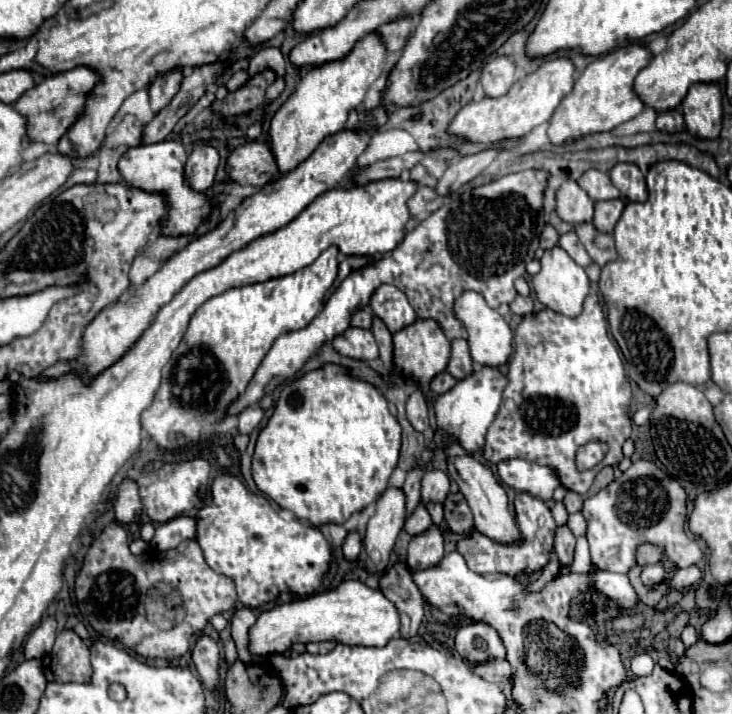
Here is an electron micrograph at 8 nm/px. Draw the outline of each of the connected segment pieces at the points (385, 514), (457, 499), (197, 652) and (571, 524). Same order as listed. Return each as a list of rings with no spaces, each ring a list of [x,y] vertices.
[[[387,487],[377,499],[377,511],[367,521],[365,553],[367,569],[379,573],[385,569],[399,531],[405,523],[405,493],[401,487]]]
[[[451,493],[445,505],[445,523],[455,533],[469,533],[473,529],[473,515],[471,509],[461,493]]]
[[[199,635],[195,639],[191,659],[193,659],[193,665],[199,671],[203,683],[209,689],[215,689],[221,683],[221,679],[219,679],[219,647],[217,647],[217,641],[211,639],[209,635]]]
[[[571,513],[569,519],[567,519],[567,527],[573,531],[575,537],[585,535],[585,531],[587,531],[587,523],[585,523],[585,519],[583,519],[581,513]]]

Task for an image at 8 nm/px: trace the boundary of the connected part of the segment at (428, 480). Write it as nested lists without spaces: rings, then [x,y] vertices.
[[[429,469],[425,473],[425,477],[423,477],[421,501],[423,503],[429,503],[429,501],[443,503],[447,493],[449,493],[449,477],[447,477],[447,473],[443,473],[439,469]]]

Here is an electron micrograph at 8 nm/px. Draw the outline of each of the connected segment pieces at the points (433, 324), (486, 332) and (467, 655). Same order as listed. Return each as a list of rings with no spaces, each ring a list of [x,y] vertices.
[[[415,319],[415,323],[403,327],[393,335],[395,345],[395,369],[403,375],[413,377],[419,385],[429,385],[429,381],[443,373],[451,355],[451,341],[445,337],[441,325],[435,319]]]
[[[475,291],[463,293],[459,299],[455,299],[455,315],[467,327],[467,333],[469,333],[467,341],[469,341],[471,357],[473,357],[475,363],[489,365],[489,367],[499,367],[499,365],[503,365],[503,363],[509,361],[511,351],[513,351],[513,333],[511,333],[511,327],[509,327],[509,323],[495,309],[491,309],[483,301],[483,295],[479,295]]]
[[[471,623],[459,627],[455,635],[457,653],[469,663],[483,663],[487,659],[505,659],[505,649],[497,631],[487,623]]]

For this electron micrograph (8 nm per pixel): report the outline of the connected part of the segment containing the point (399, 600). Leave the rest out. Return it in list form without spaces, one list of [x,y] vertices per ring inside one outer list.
[[[395,563],[381,579],[379,591],[397,607],[401,617],[401,637],[409,639],[417,635],[417,629],[423,619],[423,595],[411,581],[411,573],[407,563]]]

